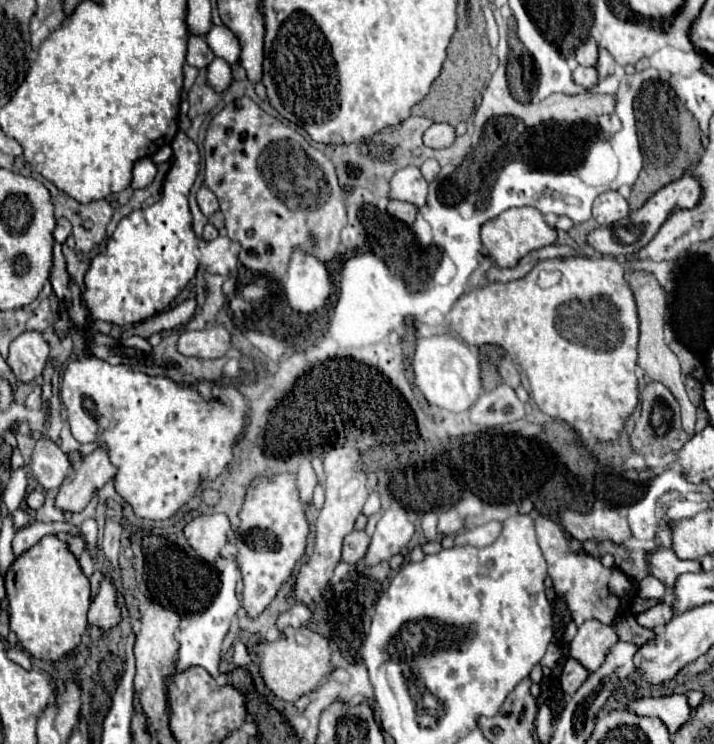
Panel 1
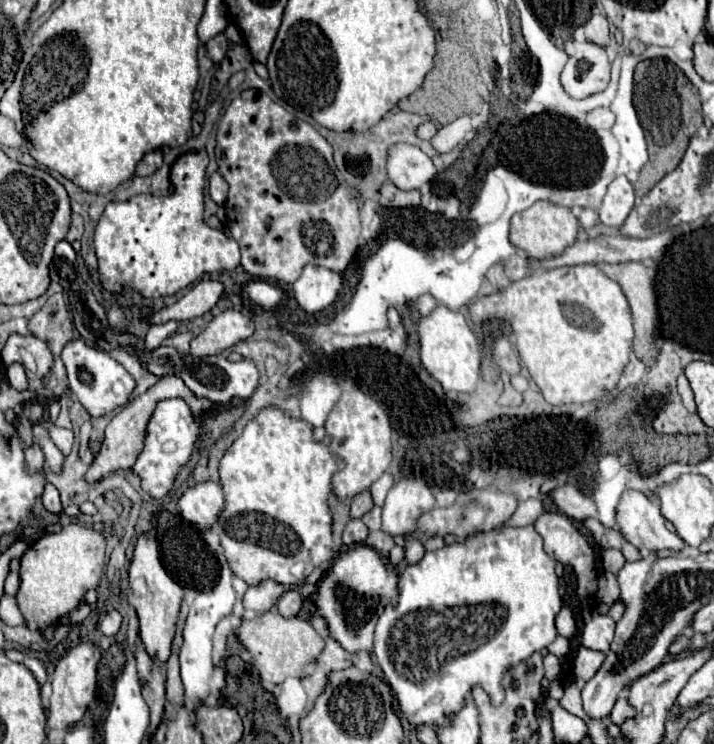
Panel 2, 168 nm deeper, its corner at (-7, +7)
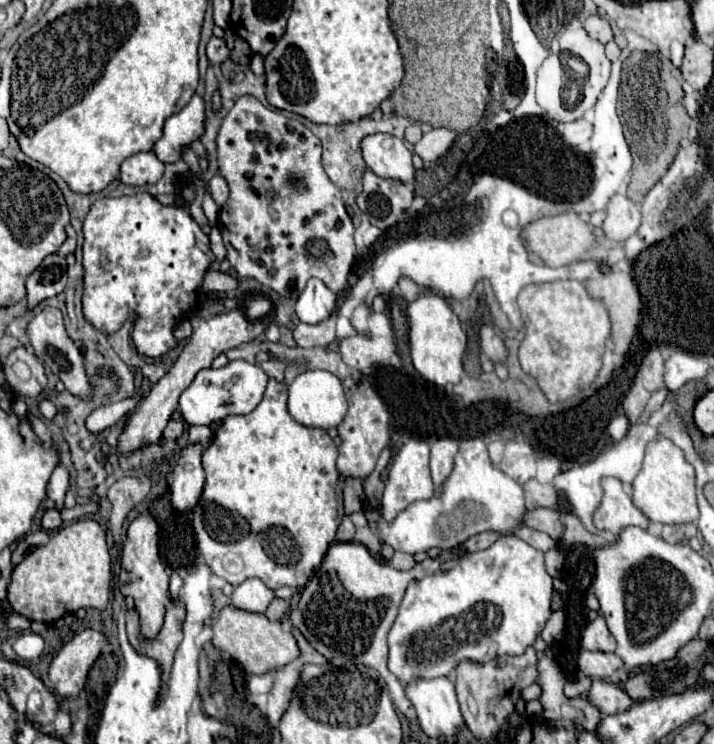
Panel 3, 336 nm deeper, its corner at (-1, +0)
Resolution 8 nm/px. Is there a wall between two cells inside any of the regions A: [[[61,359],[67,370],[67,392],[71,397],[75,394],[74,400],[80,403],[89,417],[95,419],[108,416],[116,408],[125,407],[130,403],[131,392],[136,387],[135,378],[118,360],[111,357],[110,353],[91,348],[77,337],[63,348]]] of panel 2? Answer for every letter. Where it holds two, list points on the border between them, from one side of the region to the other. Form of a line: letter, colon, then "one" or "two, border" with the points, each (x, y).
A: one

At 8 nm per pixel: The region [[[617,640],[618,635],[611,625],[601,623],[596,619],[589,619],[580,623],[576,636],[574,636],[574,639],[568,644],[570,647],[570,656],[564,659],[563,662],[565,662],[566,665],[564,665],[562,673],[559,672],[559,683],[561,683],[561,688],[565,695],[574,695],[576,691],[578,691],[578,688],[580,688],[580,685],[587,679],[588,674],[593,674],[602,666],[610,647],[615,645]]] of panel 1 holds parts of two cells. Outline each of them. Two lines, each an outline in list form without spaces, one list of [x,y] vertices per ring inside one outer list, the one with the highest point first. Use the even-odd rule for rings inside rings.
[[[589,619],[580,623],[576,636],[568,644],[569,655],[580,661],[583,667],[593,674],[602,666],[612,645],[615,645],[618,635],[611,625]]]
[[[572,656],[564,659],[563,662],[565,662],[566,665],[564,665],[562,673],[559,672],[559,683],[561,683],[561,688],[565,695],[574,695],[590,673],[586,667],[580,664],[580,661],[572,658]]]

